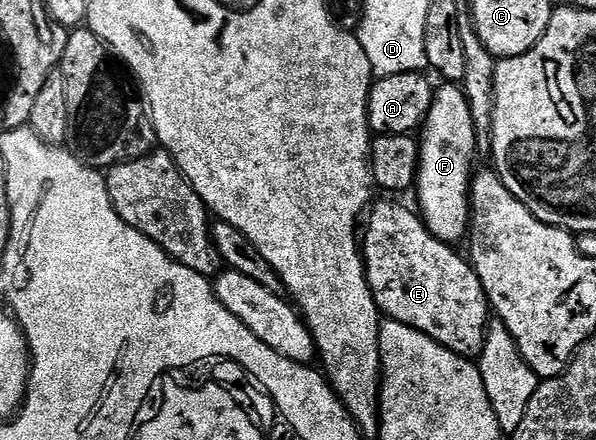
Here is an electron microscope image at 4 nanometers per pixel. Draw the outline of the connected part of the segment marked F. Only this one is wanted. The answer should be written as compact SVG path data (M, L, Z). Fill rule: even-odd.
M444 84L433 93L428 107L428 115L424 118L419 131L418 145L420 147L420 162L414 183L414 195L420 201L419 213L424 219L424 225L438 240L449 244L463 243L468 232L470 221L470 183L474 173L472 157L477 157L476 129L470 112L470 104L466 100L463 89L456 84Z

